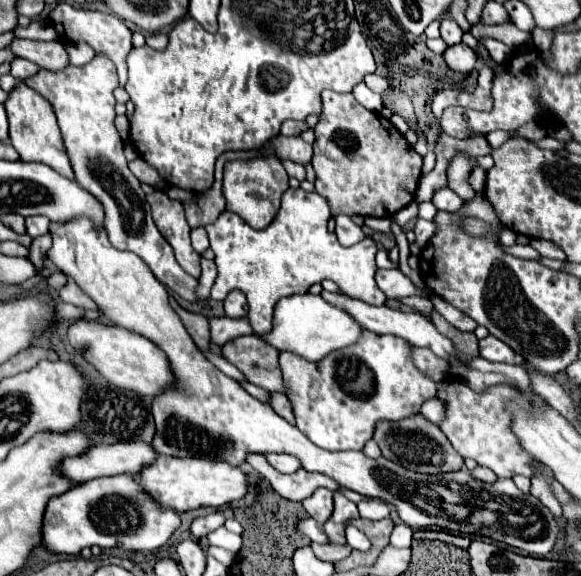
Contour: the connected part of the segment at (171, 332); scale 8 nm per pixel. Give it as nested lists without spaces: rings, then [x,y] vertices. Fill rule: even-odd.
[[[89,218],[51,222],[49,234],[53,246],[47,258],[99,304],[101,314],[109,322],[143,334],[155,342],[171,362],[177,378],[175,388],[153,400],[153,418],[157,424],[153,448],[157,454],[163,452],[177,458],[213,456],[223,458],[233,466],[243,464],[245,456],[251,452],[293,454],[301,460],[305,470],[321,472],[361,496],[381,498],[395,506],[399,518],[407,526],[437,526],[447,532],[465,532],[469,536],[479,536],[481,532],[485,538],[521,548],[531,556],[545,556],[553,550],[561,532],[555,516],[535,496],[523,494],[513,480],[499,478],[497,482],[487,484],[475,480],[465,470],[435,476],[417,474],[387,458],[371,460],[363,452],[329,452],[315,446],[297,426],[275,414],[267,402],[259,402],[247,394],[239,382],[231,380],[203,358],[183,328],[183,322],[169,306],[165,286],[137,254],[113,248],[105,230],[97,230],[97,226],[89,224]]]

